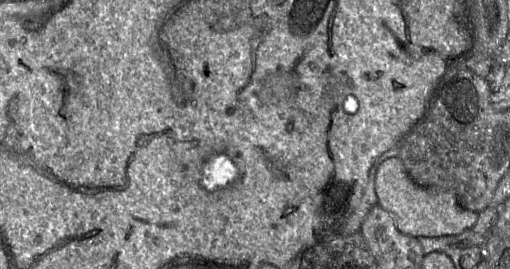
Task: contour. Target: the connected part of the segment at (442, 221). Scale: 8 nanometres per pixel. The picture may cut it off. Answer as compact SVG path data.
M399 157L384 160L377 168L375 188L379 204L392 216L397 228L414 237L454 236L471 229L479 213L463 207L449 190L430 189L418 185L409 176Z

